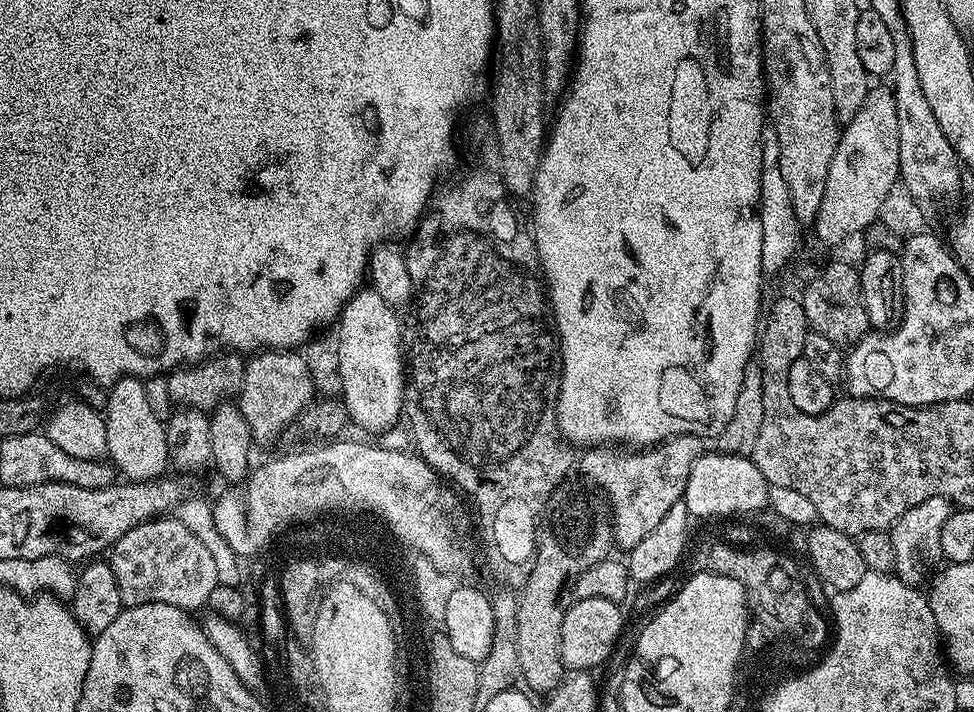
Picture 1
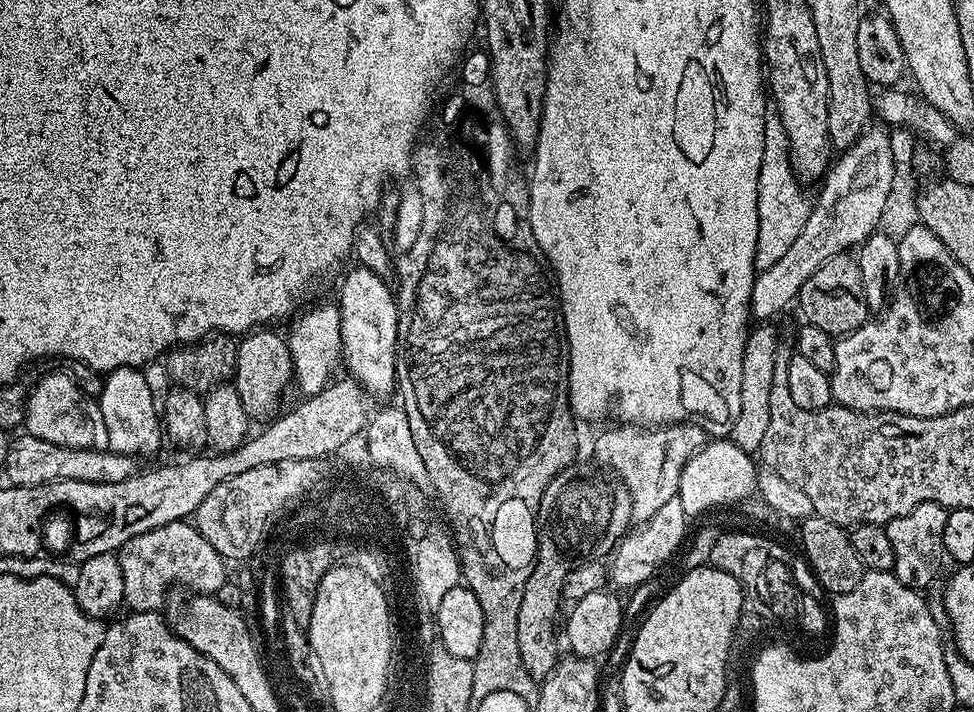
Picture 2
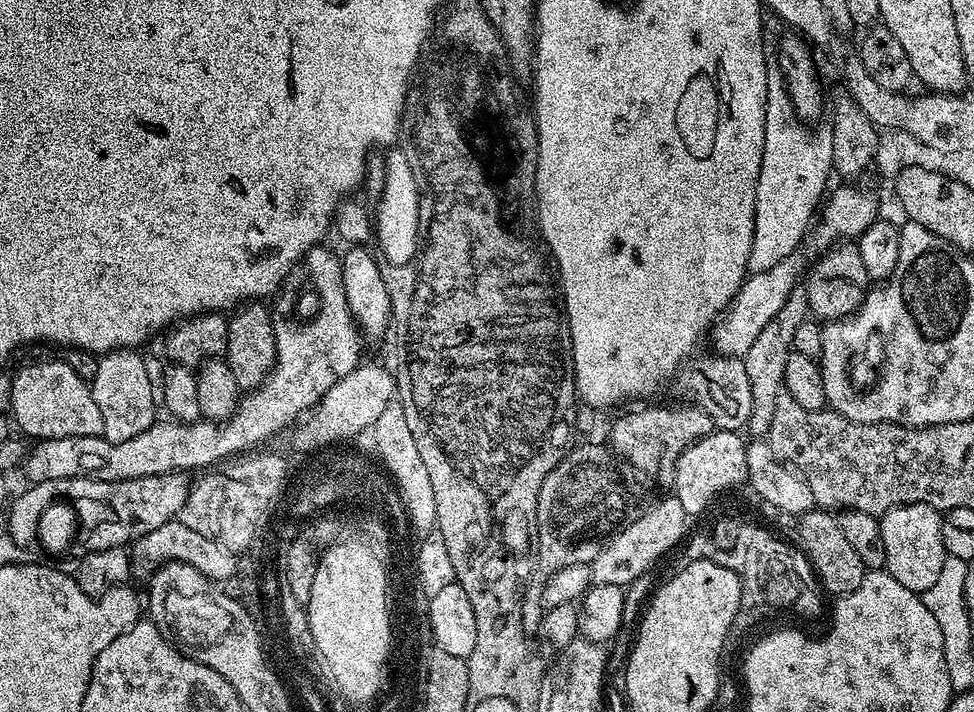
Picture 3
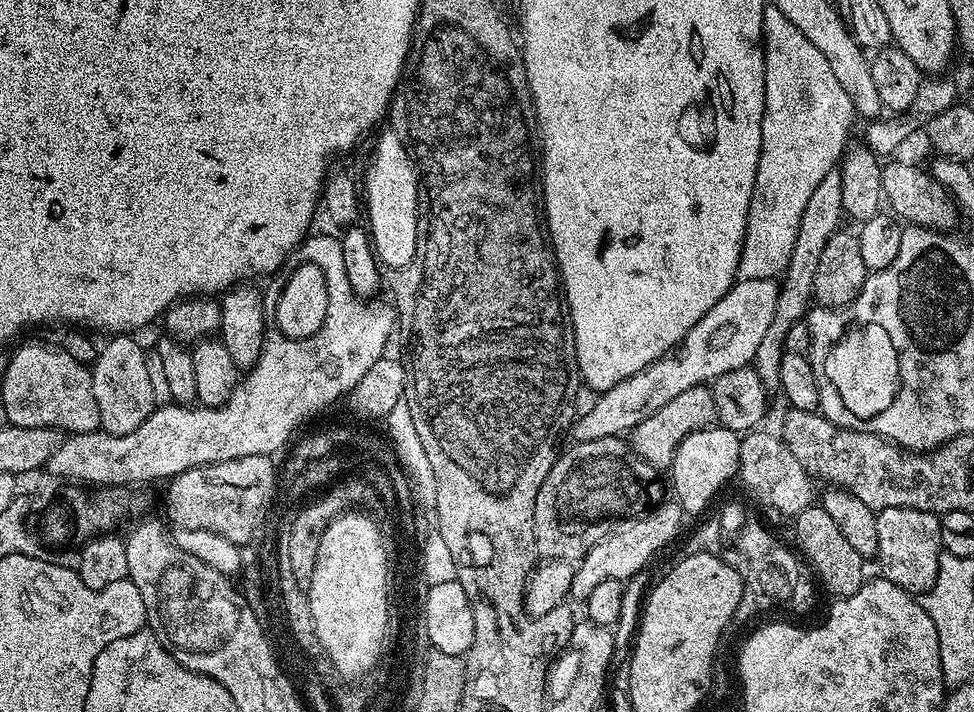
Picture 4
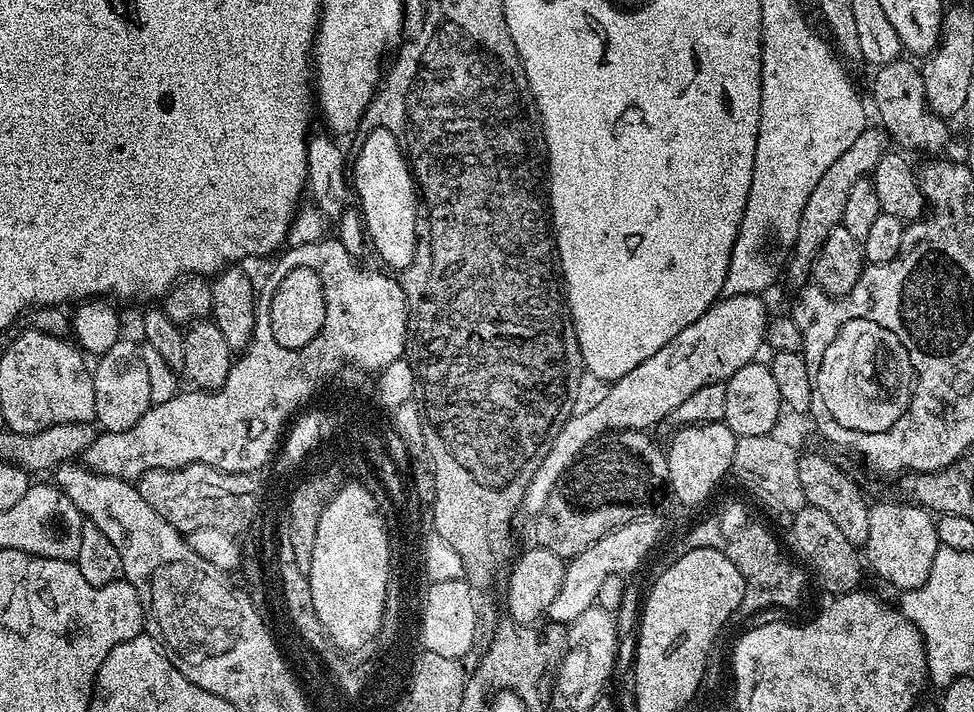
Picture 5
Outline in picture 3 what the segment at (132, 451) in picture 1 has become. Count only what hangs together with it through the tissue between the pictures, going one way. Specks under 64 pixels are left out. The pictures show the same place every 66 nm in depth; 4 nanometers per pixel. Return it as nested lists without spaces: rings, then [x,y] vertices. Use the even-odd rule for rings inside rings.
[[[119,348],[113,352],[103,353],[96,362],[96,377],[90,382],[94,402],[98,402],[98,411],[103,417],[103,436],[110,442],[126,442],[129,438],[138,438],[144,430],[157,423],[158,405],[154,402],[154,390],[150,390],[150,377],[146,375],[146,362],[139,351]]]

